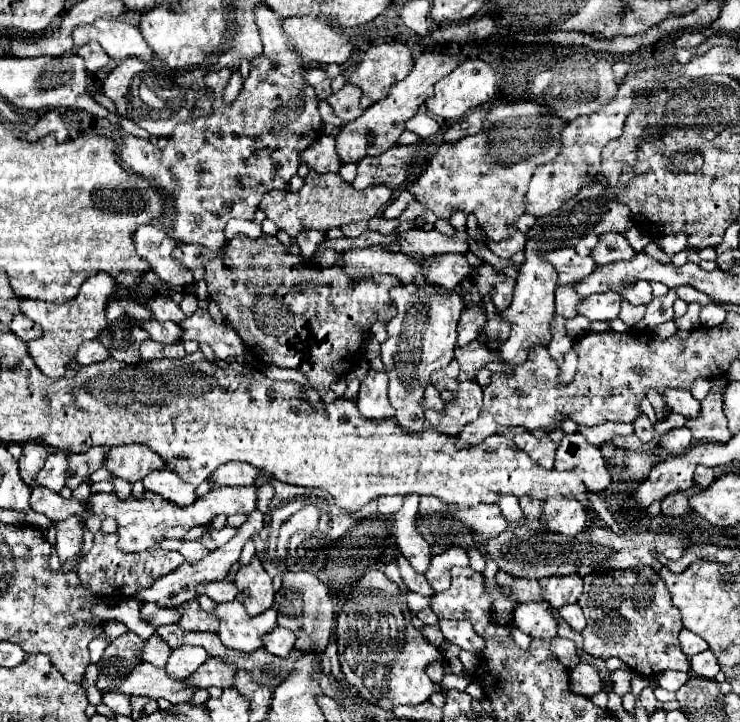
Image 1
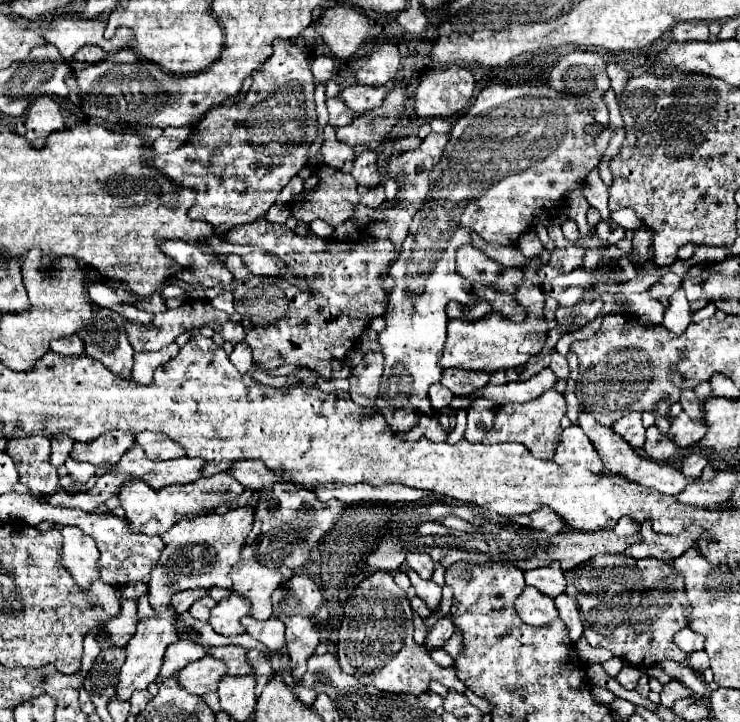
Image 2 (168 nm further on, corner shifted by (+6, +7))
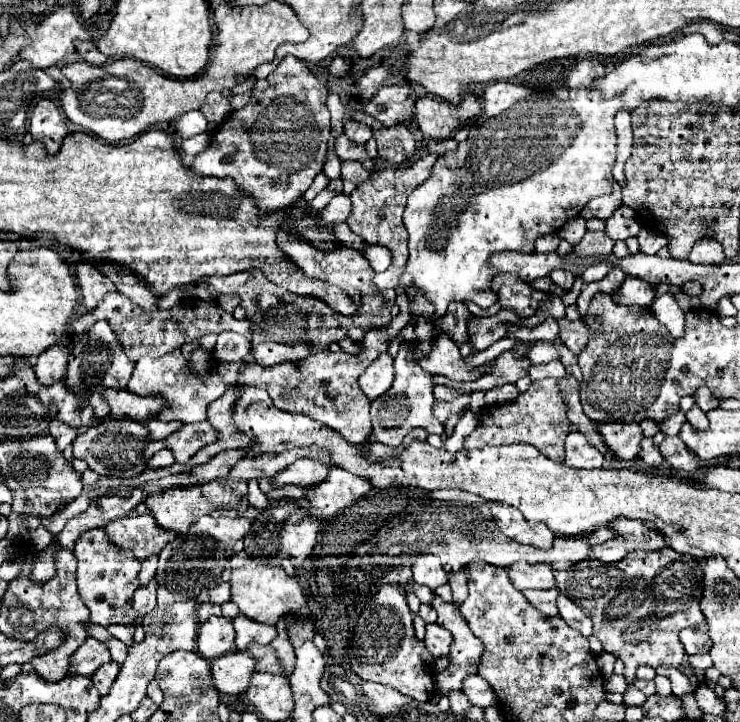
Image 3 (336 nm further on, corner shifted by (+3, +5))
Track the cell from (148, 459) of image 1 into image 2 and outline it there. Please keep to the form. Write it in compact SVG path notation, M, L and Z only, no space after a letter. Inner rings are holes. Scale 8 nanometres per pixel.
M141 432L135 436L135 442L145 450L145 456L149 460L171 460L171 458L185 456L183 448L179 448L179 444L167 440L167 436L163 436L163 432Z

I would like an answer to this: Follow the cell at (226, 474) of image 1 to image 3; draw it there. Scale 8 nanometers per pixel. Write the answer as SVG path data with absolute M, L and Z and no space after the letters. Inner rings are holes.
M300 458L294 464L286 466L284 470L276 472L274 478L260 478L260 490L264 494L276 490L276 488L284 488L288 484L298 484L298 486L316 486L322 480L326 480L328 474L328 466L312 460L312 458Z

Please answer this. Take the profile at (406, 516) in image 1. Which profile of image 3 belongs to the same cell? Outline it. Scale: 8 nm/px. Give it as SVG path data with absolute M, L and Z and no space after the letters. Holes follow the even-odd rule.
M424 554L414 566L412 566L412 572L414 572L414 582L418 584L424 584L428 586L430 590L434 590L436 586L444 584L448 580L442 564L440 564L440 558L434 556L434 554Z

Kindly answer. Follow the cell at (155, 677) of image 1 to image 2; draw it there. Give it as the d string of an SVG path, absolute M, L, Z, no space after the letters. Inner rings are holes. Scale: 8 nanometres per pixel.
M207 654L205 658L191 662L187 668L181 670L179 684L189 694L203 696L207 692L215 692L215 688L219 686L219 680L223 680L223 676L227 676L227 664Z

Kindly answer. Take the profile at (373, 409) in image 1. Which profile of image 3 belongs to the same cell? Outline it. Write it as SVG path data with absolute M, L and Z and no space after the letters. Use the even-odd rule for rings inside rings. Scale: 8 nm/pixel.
M384 352L380 354L368 368L366 372L358 378L362 392L366 394L368 400L376 400L380 394L384 394L394 380L394 368L392 368L392 358Z

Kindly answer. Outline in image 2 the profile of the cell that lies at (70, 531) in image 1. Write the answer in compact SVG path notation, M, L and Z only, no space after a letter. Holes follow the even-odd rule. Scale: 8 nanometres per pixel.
M63 526L61 534L65 538L61 562L71 572L77 586L87 592L91 588L91 582L99 580L99 550L95 548L95 540L91 540L91 536L83 534L75 526Z

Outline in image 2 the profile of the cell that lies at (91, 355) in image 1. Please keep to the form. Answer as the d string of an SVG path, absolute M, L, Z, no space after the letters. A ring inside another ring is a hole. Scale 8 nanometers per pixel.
M73 334L73 336L67 336L67 338L53 340L51 352L57 352L61 356L81 356L81 354L85 354L85 348L83 348L81 338L77 334Z

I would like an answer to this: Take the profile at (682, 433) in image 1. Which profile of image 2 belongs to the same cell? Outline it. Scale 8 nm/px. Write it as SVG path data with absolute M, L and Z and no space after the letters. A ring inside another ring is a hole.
M651 426L647 428L647 440L645 440L643 450L651 460L661 462L661 460L671 458L677 452L677 446L667 436L663 436L657 426Z

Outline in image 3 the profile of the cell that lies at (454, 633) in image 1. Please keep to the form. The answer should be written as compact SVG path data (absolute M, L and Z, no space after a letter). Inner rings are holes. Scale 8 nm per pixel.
M426 624L426 638L424 644L428 648L428 652L438 658L438 656L448 656L450 646L452 646L452 634L440 626L440 624Z

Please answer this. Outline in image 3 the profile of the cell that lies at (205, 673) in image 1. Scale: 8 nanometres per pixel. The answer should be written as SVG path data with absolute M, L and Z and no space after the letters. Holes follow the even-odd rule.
M250 646L246 648L246 652L256 658L256 672L272 672L272 674L282 672L280 662L270 646Z

